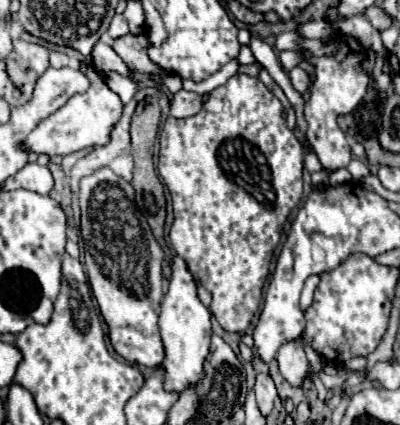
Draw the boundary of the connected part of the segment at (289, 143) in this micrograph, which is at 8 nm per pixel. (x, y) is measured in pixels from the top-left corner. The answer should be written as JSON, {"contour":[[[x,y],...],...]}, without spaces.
{"contour":[[[236,73],[224,85],[216,87],[210,93],[210,99],[204,103],[202,111],[196,117],[190,117],[190,119],[168,117],[166,125],[164,125],[164,131],[160,135],[158,173],[164,179],[170,195],[172,195],[172,209],[174,209],[174,223],[170,227],[170,243],[176,249],[176,253],[186,261],[194,281],[198,285],[206,287],[212,293],[210,311],[216,317],[216,321],[222,325],[222,329],[226,329],[230,333],[244,333],[246,327],[250,325],[250,319],[258,311],[258,305],[260,305],[260,299],[262,299],[262,287],[264,287],[266,277],[270,273],[270,261],[272,261],[274,249],[280,243],[280,235],[282,235],[282,229],[288,221],[288,215],[292,213],[292,209],[302,199],[302,159],[304,159],[304,151],[302,151],[302,145],[298,143],[298,139],[294,137],[294,133],[288,129],[282,111],[284,111],[282,103],[266,89],[266,85],[260,79],[244,75],[244,73]]]}

